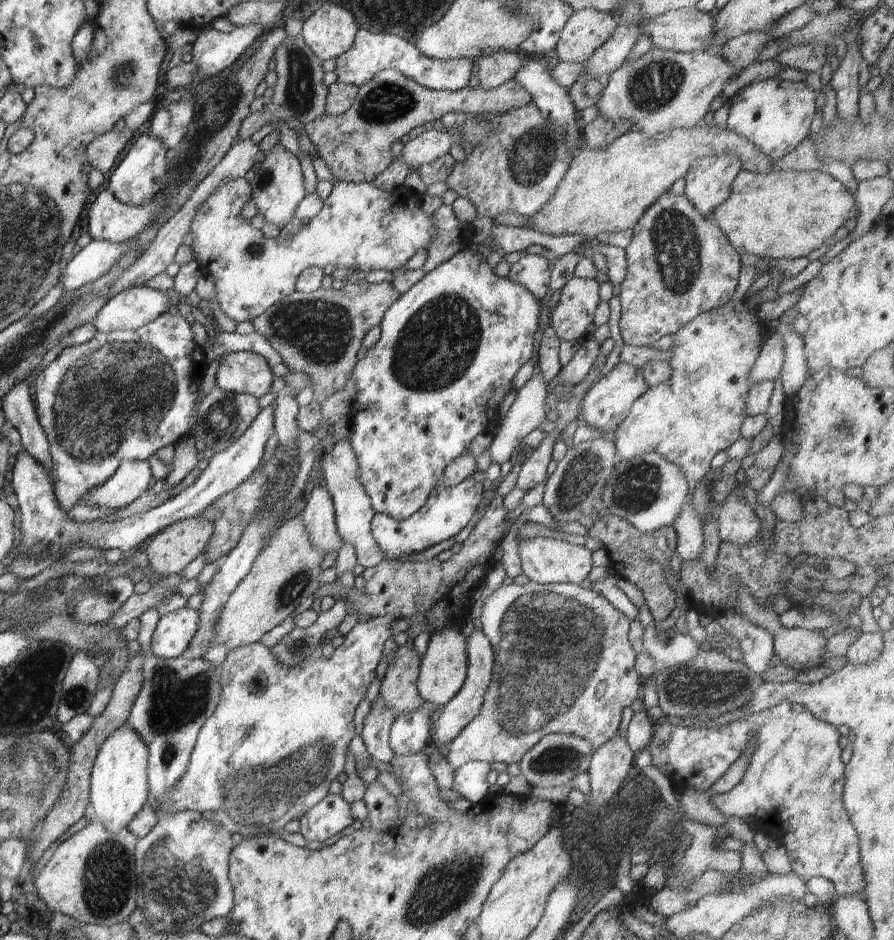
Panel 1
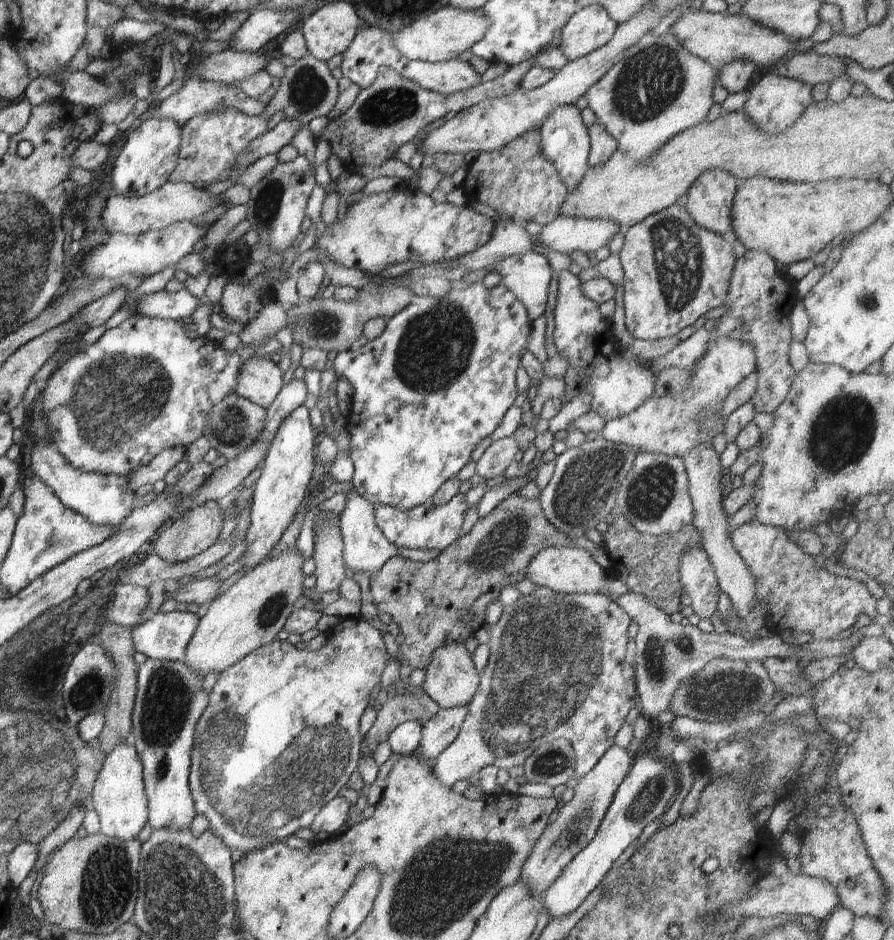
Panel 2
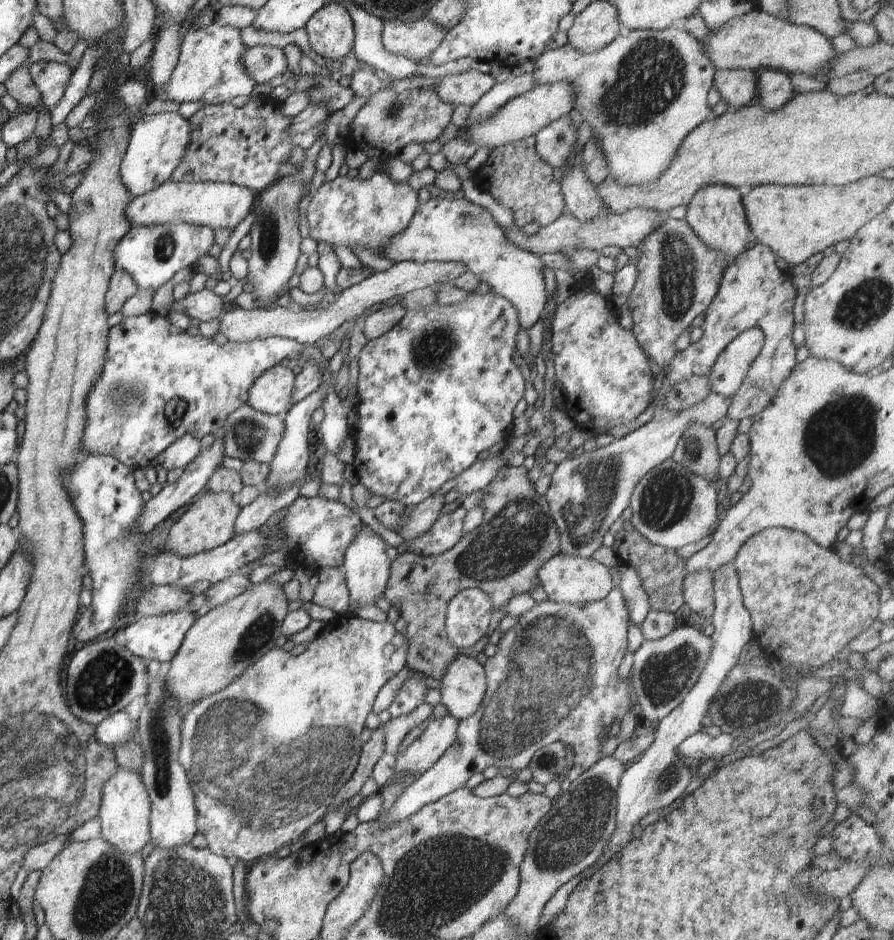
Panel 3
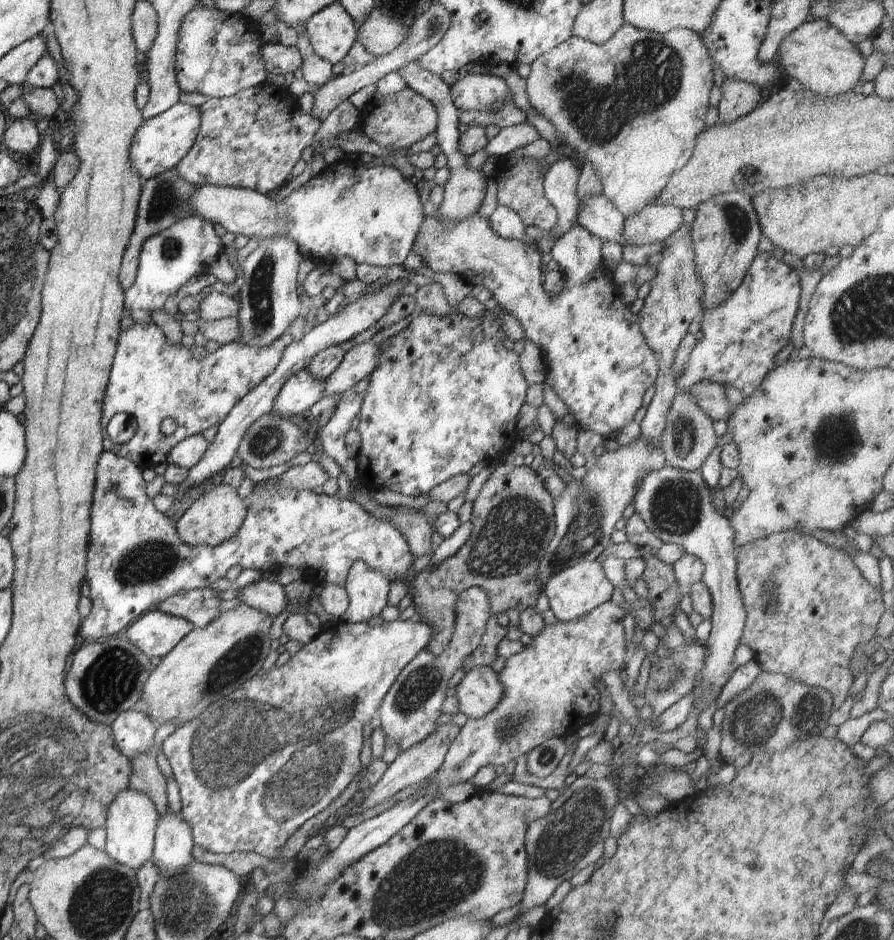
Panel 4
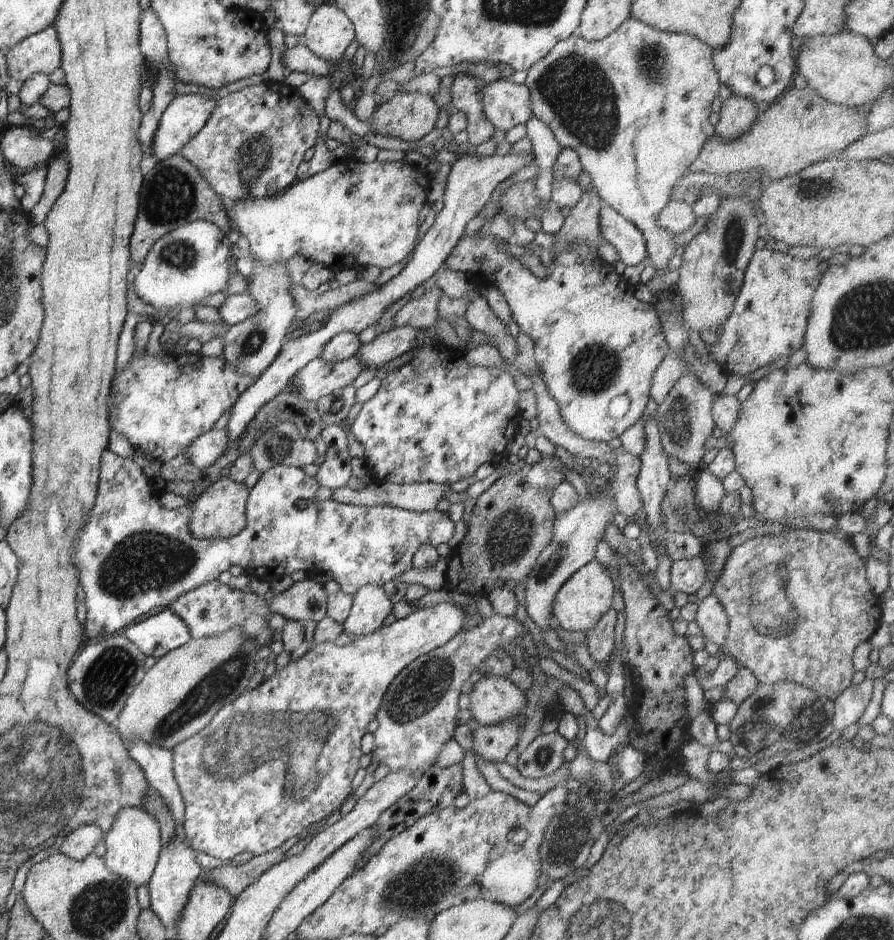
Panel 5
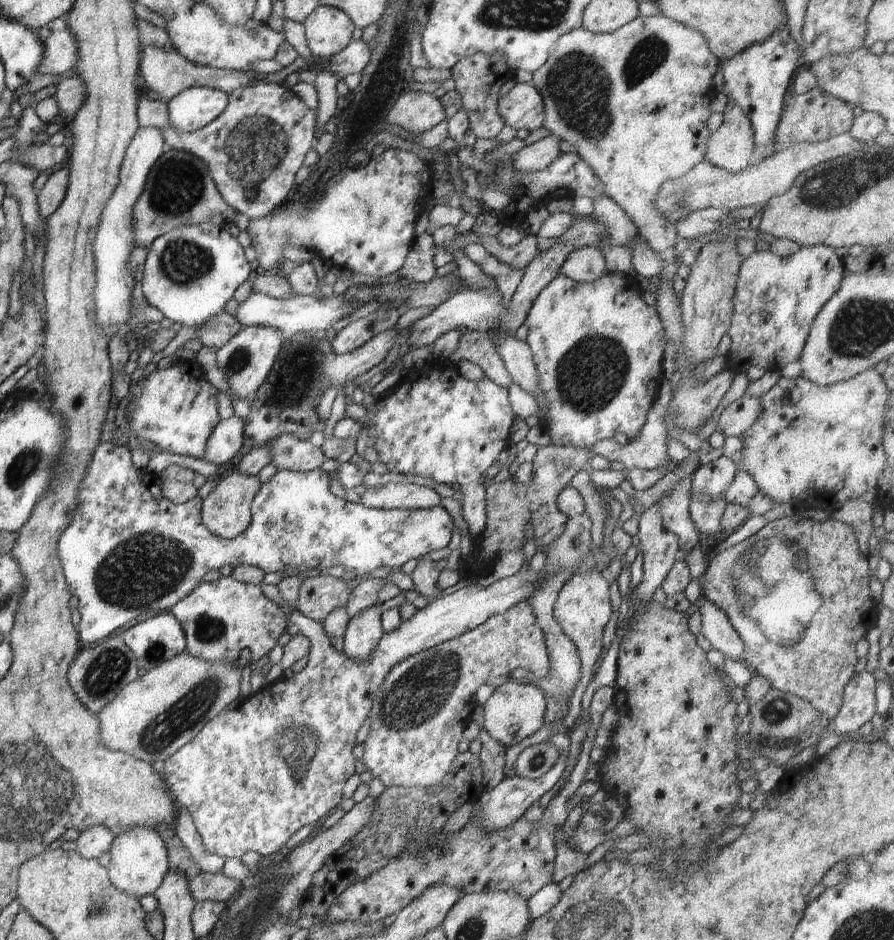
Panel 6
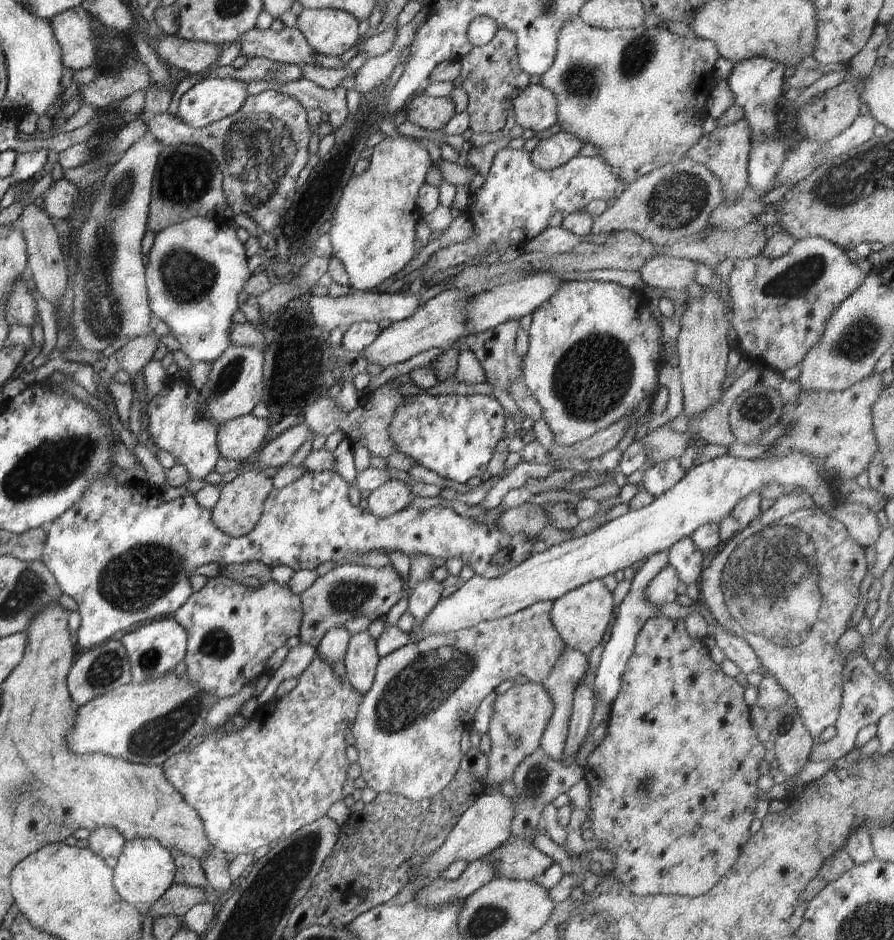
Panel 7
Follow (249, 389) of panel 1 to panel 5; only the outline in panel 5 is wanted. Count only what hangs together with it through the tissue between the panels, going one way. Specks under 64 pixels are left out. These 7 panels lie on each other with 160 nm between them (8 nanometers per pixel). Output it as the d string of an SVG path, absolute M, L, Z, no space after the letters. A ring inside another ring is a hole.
M356 356L342 362L326 362L319 357L306 364L293 380L304 400L316 402L334 390L352 385L364 368Z

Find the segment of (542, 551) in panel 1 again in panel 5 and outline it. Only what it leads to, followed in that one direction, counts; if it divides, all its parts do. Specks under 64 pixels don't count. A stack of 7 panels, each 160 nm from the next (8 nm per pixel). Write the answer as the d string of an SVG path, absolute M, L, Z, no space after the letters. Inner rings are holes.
M591 561L577 572L558 590L552 613L558 619L564 630L574 632L590 632L598 620L612 608L614 583L610 579L609 570L603 568L597 561Z

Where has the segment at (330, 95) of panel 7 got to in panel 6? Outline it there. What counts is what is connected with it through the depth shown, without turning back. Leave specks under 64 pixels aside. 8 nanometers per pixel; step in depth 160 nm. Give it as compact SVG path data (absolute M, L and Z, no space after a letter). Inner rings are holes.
M143 46L140 56L139 74L144 78L148 89L157 92L161 100L166 102L172 100L180 92L198 86L222 90L230 95L234 90L264 83L264 80L260 79L258 74L256 76L254 71L238 72L238 70L214 69L210 66L192 64L190 60L186 60L184 56L181 56L175 50L162 50L158 46Z

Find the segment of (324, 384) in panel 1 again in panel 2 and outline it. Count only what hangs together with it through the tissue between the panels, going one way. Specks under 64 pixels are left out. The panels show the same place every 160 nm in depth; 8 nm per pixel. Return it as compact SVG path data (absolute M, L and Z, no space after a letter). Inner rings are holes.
M394 287L390 290L378 290L378 292L368 292L360 289L358 298L350 302L339 302L330 294L325 294L322 298L313 297L306 304L297 304L288 307L288 324L294 332L294 343L298 342L306 350L316 348L328 352L329 356L334 356L342 350L349 351L350 346L363 336L364 324L372 318L386 318L388 321L398 312L402 312L408 304L412 302L414 294L409 288Z

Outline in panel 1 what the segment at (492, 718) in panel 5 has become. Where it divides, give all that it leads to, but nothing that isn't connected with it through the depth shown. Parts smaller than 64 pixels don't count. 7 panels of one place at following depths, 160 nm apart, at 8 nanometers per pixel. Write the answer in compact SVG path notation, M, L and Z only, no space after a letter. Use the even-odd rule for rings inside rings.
M446 625L430 634L427 650L421 658L417 676L417 689L424 702L444 706L452 700L459 688L462 688L468 668L466 645L466 638L456 626Z

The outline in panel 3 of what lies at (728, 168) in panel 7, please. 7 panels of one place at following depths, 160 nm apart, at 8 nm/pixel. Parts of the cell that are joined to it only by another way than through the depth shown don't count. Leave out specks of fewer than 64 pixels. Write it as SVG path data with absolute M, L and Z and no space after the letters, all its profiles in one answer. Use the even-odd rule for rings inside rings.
M744 69L715 70L714 86L730 111L746 108L757 96L758 72Z

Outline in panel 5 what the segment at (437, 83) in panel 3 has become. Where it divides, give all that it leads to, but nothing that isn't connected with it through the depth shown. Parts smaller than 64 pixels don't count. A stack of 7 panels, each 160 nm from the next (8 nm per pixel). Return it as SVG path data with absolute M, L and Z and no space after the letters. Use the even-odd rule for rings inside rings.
M506 79L484 84L478 92L482 100L484 116L495 128L508 132L516 126L526 126L532 117L530 90L525 85L516 85Z

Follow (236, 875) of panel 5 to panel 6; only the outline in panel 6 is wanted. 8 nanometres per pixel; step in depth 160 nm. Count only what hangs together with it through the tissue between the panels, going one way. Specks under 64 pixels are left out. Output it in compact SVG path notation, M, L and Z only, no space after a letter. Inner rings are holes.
M200 872L197 876L189 880L188 892L193 900L198 902L222 902L230 900L241 888L241 882L234 878L229 878L223 872L210 874Z

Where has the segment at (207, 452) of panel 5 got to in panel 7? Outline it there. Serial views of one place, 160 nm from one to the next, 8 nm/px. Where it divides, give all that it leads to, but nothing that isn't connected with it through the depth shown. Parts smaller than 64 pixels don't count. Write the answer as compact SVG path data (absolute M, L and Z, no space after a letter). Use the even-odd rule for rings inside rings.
M244 415L228 419L217 426L217 445L222 458L244 461L264 446L267 437L266 419Z

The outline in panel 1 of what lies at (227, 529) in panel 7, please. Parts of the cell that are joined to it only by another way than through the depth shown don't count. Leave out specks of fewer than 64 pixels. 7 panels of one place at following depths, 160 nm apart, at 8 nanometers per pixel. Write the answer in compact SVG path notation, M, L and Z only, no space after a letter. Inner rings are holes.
M200 516L184 519L167 526L150 540L150 544L148 544L145 551L146 556L148 556L145 564L150 565L150 568L161 577L181 574L181 571L192 560L203 554L203 550L206 548L214 529L214 525L209 520Z

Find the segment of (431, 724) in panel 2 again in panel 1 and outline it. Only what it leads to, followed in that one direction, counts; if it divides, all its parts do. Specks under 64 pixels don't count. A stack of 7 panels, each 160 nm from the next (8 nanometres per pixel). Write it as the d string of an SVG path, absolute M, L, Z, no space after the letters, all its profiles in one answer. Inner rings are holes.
M474 629L466 638L466 648L468 655L467 675L459 691L446 704L442 713L435 717L432 726L432 738L436 742L437 748L442 748L445 744L452 742L463 730L466 725L478 716L484 702L493 671L494 653L488 637L483 633L483 629Z

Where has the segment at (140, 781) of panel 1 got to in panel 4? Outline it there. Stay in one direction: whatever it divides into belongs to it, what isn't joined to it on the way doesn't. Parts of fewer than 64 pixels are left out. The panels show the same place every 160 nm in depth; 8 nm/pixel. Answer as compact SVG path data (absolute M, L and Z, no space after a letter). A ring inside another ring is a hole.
M131 788L118 792L118 796L114 798L107 810L106 826L104 826L107 834L104 849L106 854L114 862L137 872L149 860L153 860L158 815L154 803L146 794Z

